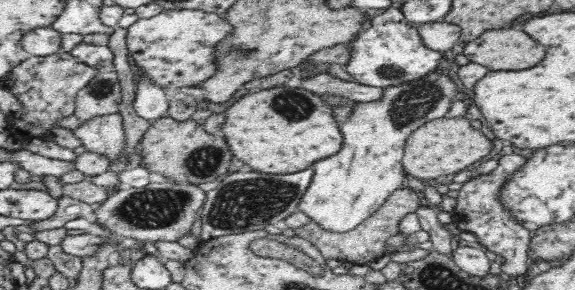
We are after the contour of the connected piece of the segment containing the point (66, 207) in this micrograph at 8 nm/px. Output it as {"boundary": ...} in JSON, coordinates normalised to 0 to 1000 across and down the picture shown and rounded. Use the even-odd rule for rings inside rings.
{"boundary":[[[111,672],[101,686],[101,724],[87,748],[71,762],[59,762],[50,779],[57,800],[73,800],[75,793],[90,793],[90,786],[110,783],[115,766],[132,759],[132,752],[148,748],[155,759],[163,752],[163,714],[144,703],[137,690]]]}

